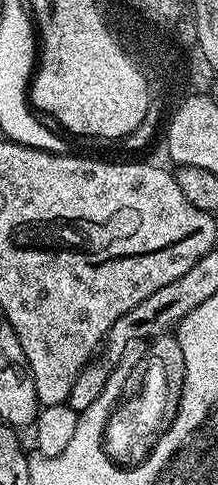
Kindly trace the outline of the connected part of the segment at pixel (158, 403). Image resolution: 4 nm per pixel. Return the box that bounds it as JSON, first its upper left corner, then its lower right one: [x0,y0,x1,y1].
[103,335,183,467]

